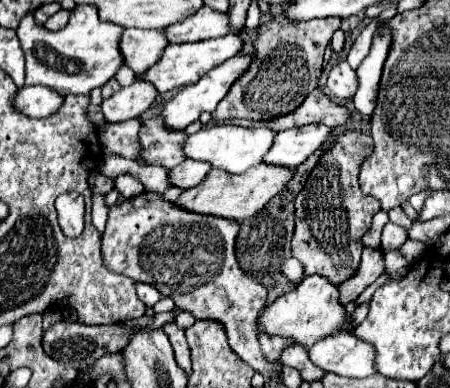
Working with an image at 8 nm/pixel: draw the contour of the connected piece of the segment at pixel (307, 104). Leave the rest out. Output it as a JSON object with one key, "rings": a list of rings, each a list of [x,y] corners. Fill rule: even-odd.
{"rings":[[[315,88],[305,102],[291,114],[275,118],[271,122],[253,122],[251,126],[267,126],[275,132],[287,130],[293,126],[305,126],[305,124],[325,124],[325,126],[345,126],[349,122],[349,110],[345,106],[335,104],[321,88]]]}

